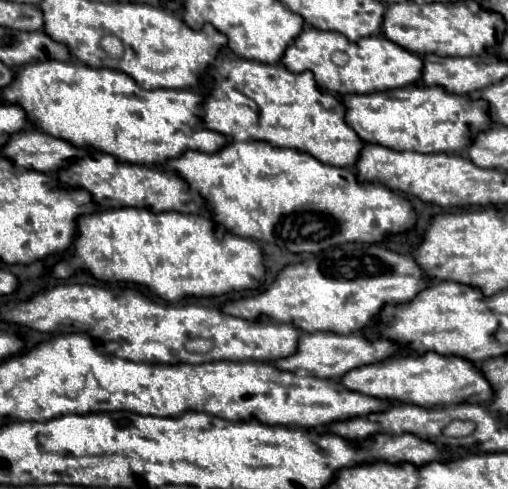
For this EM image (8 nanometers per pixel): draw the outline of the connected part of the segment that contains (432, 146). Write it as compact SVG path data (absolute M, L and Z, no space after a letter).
M420 83L370 95L346 95L340 97L340 103L344 107L344 121L354 127L360 141L378 143L396 151L462 153L476 133L492 125L484 101L472 95L452 95L442 87L424 87Z

